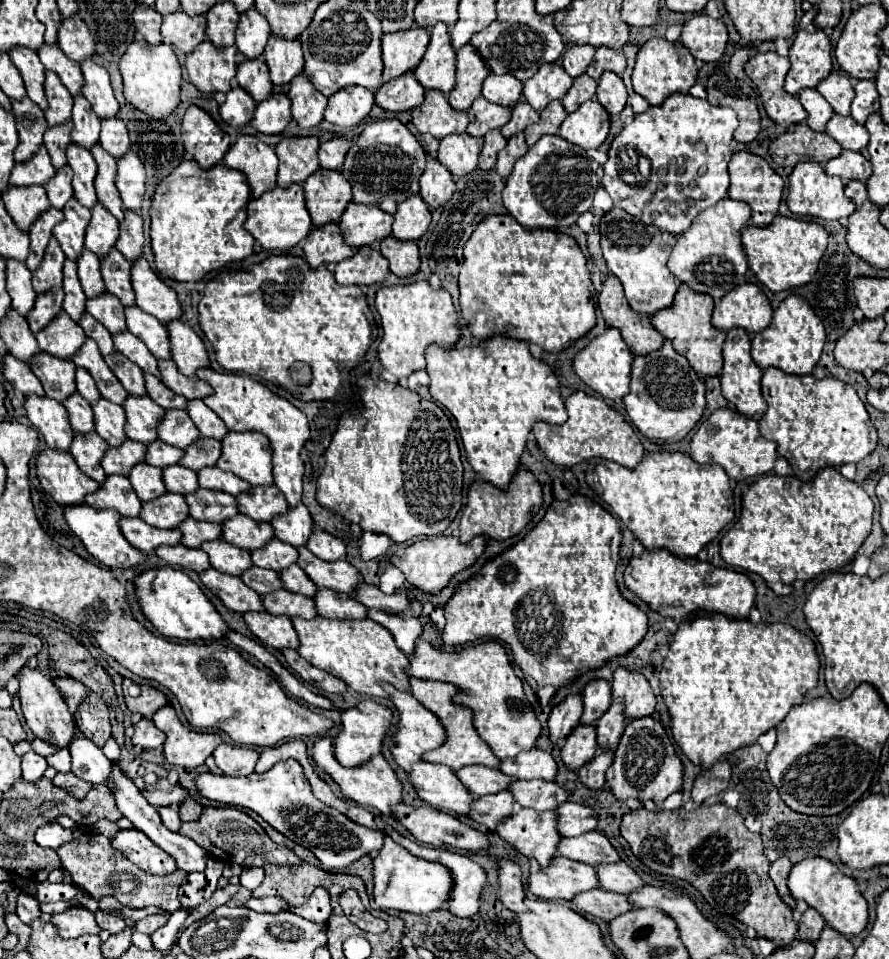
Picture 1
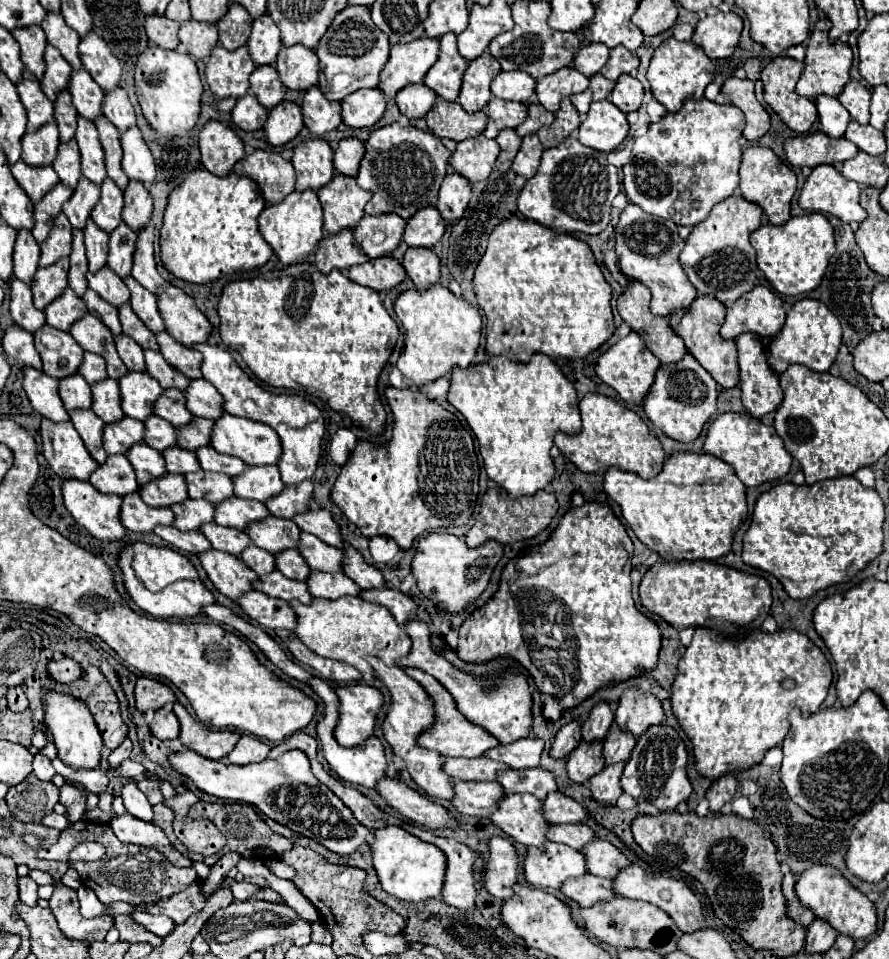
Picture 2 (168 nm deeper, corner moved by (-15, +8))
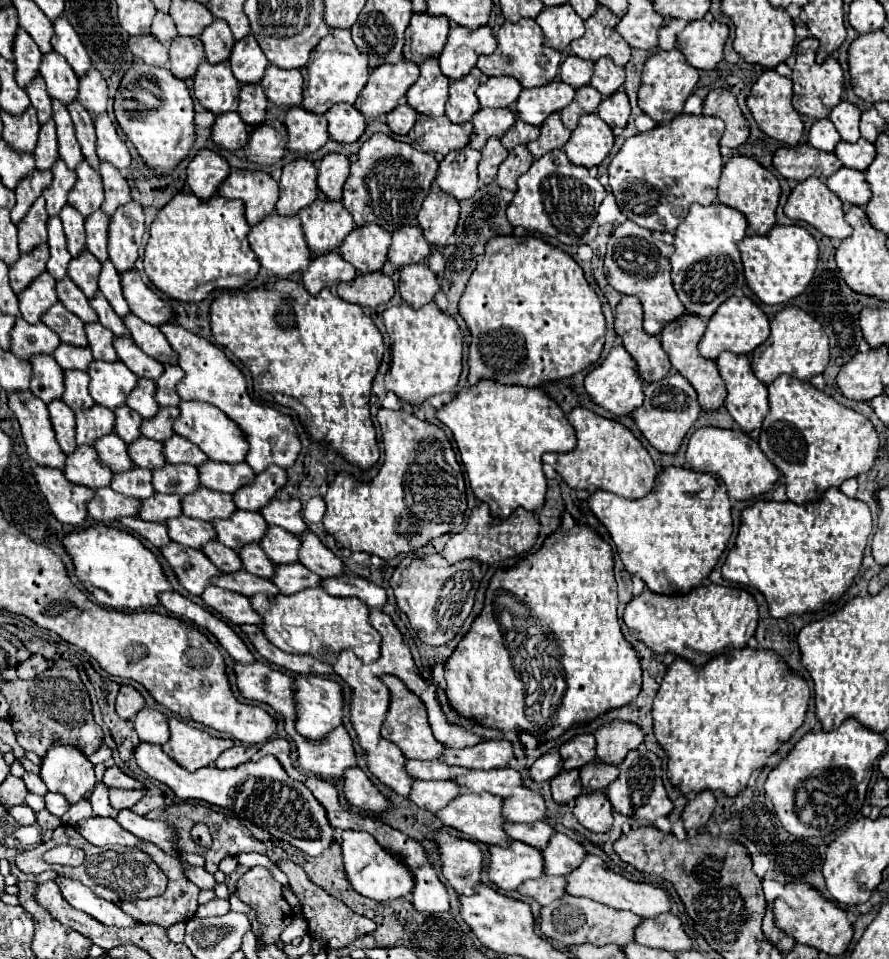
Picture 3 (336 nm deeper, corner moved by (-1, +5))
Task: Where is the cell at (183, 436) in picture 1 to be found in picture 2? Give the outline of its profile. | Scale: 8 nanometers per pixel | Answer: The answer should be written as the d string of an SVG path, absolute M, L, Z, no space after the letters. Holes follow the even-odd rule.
M166 389L162 397L158 397L154 405L154 415L166 419L174 427L184 427L192 421L192 413L188 413L184 405L184 393L178 389Z

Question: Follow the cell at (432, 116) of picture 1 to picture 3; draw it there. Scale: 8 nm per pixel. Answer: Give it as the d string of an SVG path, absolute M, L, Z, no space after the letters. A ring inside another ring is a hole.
M418 116L414 124L414 140L416 144L430 154L446 156L452 150L464 148L470 140L472 124L452 124L446 116L430 118L430 116Z

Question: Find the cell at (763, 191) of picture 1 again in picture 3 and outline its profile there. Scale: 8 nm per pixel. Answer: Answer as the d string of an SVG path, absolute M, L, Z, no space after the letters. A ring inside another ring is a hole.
M732 156L722 170L720 184L716 188L718 202L742 212L748 220L748 226L754 234L768 234L776 222L776 208L780 200L780 184L774 174L760 166L750 156Z

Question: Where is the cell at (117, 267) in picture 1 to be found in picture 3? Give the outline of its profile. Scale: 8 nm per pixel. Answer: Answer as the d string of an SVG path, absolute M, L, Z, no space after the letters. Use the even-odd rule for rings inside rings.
M98 210L90 216L84 218L86 224L86 248L90 248L90 252L100 260L106 262L108 260L108 250L106 250L106 240L108 240L108 216Z

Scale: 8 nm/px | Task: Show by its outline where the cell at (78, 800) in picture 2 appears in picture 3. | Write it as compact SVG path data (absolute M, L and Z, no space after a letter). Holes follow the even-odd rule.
M48 810L36 812L36 822L38 822L40 828L42 828L42 842L48 842L50 836L52 836L52 832L62 824L62 820L56 818L56 816L52 816Z

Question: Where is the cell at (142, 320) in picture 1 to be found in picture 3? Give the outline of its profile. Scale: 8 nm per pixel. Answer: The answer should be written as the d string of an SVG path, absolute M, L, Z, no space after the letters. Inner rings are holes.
M106 260L106 264L102 264L102 272L98 278L98 288L100 292L106 296L106 300L110 302L110 306L114 308L114 312L124 318L130 310L128 304L122 296L122 286L120 286L120 274L116 272L114 264L110 260Z

